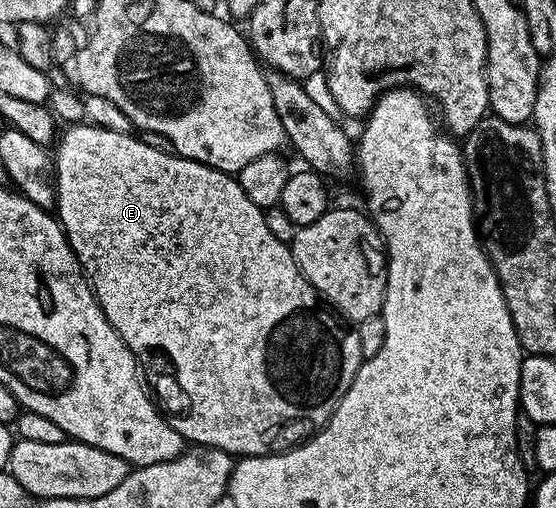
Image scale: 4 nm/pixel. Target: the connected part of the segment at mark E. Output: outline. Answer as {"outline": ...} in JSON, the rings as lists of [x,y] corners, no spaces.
{"outline":[[[90,122],[71,123],[62,129],[52,152],[56,219],[90,282],[90,289],[98,299],[102,313],[132,350],[132,354],[139,358],[145,358],[149,352],[163,352],[166,355],[174,371],[174,380],[186,395],[186,405],[175,416],[169,417],[170,425],[182,435],[183,441],[203,448],[219,448],[235,458],[273,456],[276,452],[285,452],[287,448],[301,444],[325,426],[348,386],[352,386],[352,378],[356,378],[364,359],[357,327],[351,326],[323,303],[318,291],[296,266],[289,247],[280,242],[272,230],[268,230],[265,211],[244,194],[237,179],[231,173],[204,166],[174,152],[162,153],[148,146],[138,134],[133,136],[130,132],[101,128]]]}

